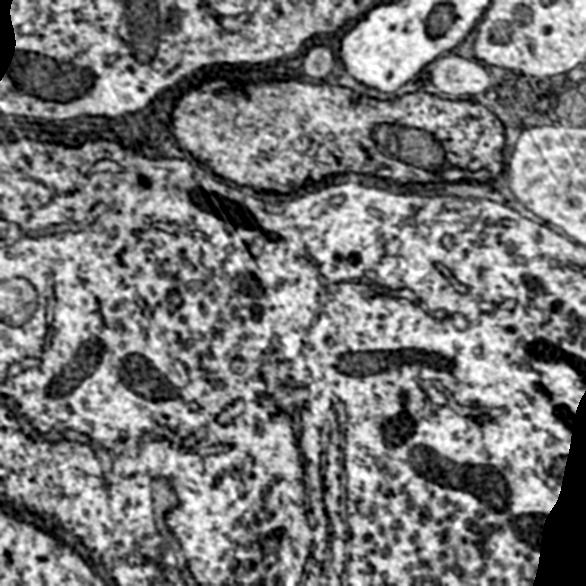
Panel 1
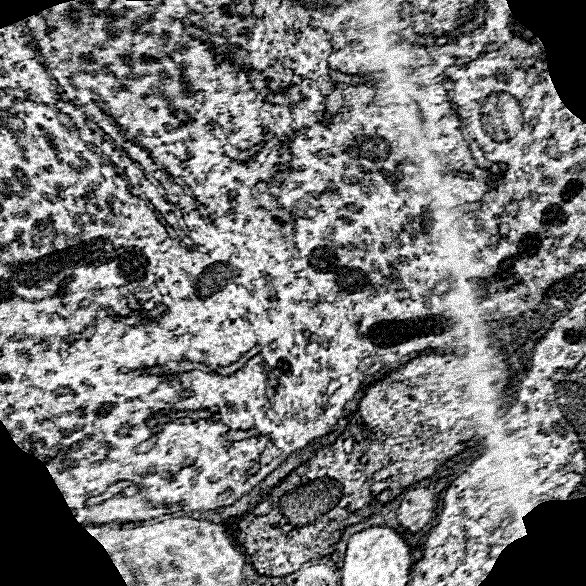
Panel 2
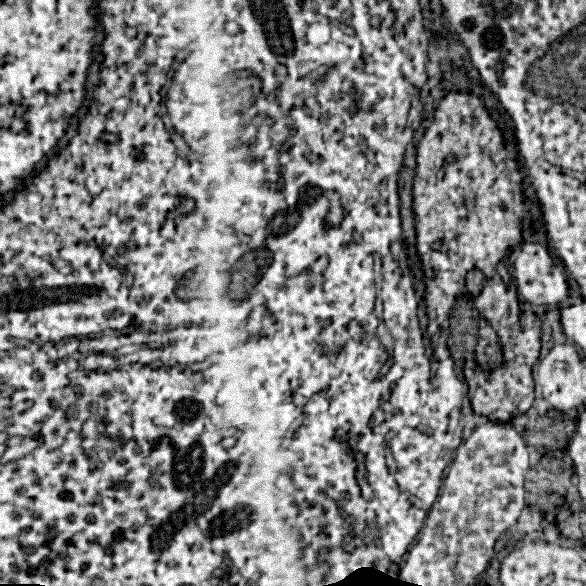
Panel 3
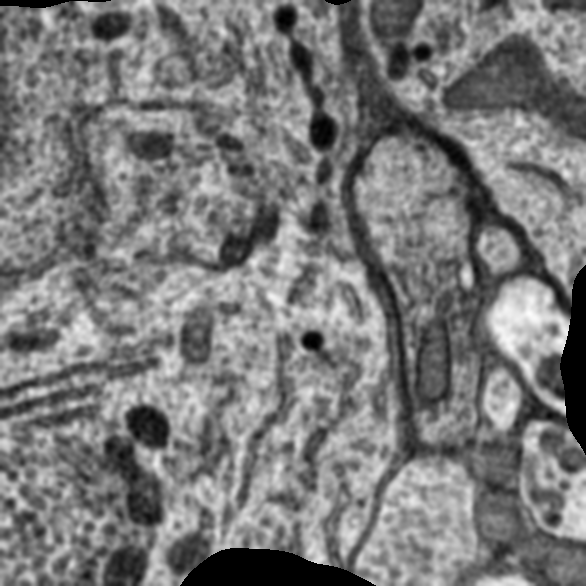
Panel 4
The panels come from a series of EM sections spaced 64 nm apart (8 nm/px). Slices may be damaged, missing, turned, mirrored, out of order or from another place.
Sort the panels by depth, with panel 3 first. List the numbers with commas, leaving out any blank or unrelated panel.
3, 4, 2, 1

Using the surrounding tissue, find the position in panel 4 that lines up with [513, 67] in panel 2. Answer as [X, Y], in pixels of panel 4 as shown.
[136, 49]

